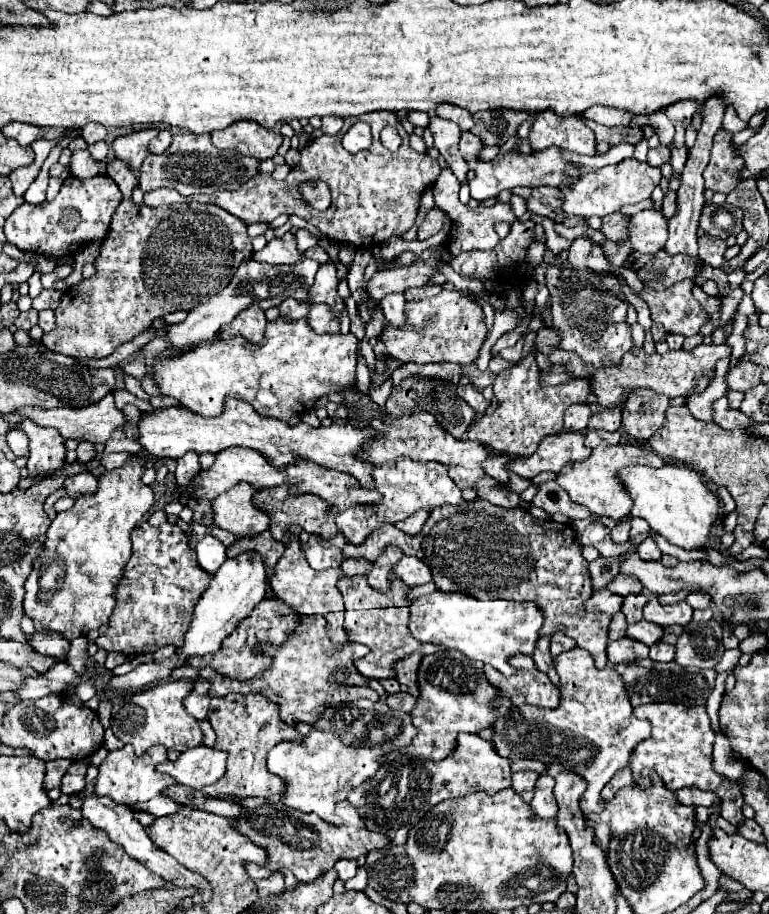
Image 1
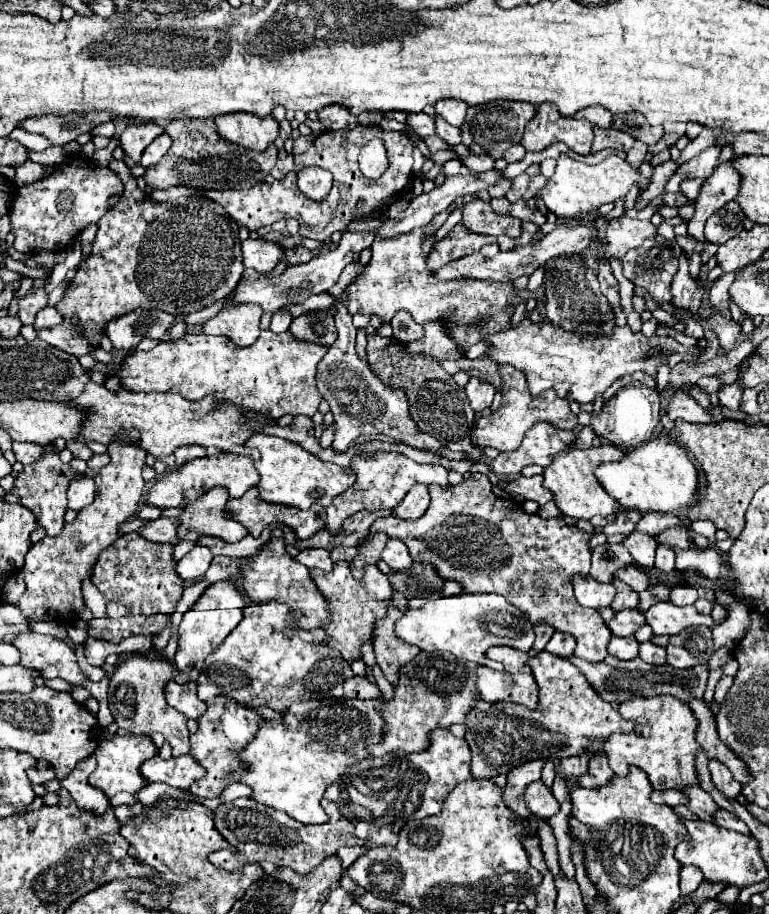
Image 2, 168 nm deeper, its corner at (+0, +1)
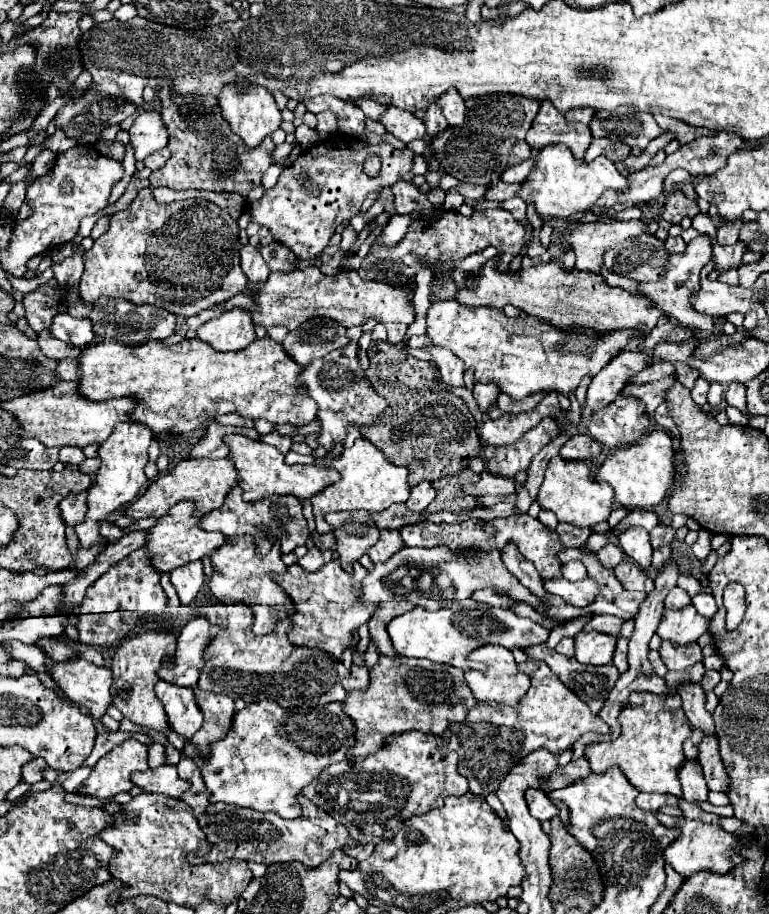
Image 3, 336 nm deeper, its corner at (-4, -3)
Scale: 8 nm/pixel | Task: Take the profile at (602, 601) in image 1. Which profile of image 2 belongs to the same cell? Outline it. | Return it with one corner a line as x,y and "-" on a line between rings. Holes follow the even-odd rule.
573,577
571,585
575,599
583,607
609,607
615,597
613,583
599,583
593,577

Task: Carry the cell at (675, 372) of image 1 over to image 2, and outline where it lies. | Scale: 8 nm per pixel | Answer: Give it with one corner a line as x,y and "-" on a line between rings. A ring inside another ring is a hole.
523,319
517,327
509,327
505,331
497,331
493,335
481,335
481,341
491,345
487,353
499,365
511,365
521,369
527,377
527,385
531,395
539,395
541,391
553,387
559,397
577,403
591,403
597,393
605,393
605,389
619,377
635,371
643,371
649,375
657,375
659,355
645,357
647,351
655,345
661,349
671,349
689,353
691,357
699,357
699,347
683,347
673,337
645,337
643,333
633,333
629,325
615,327
611,337
591,337
589,333
565,331
563,327
551,325
549,321
535,323
531,319

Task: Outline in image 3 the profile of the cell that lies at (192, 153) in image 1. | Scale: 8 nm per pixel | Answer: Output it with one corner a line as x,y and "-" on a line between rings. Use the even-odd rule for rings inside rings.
163,97
161,105
161,117
169,131
167,147
171,151
171,159
151,173
151,187
169,187
173,191
205,189
247,197
249,191
261,183
263,173
273,163
275,143
271,137
267,137
259,149
243,145
243,141
227,129
215,97
179,97
179,101
167,101
167,97

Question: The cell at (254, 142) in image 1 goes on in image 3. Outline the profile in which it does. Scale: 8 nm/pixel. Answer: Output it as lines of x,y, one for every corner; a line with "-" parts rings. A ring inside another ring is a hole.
227,85
219,95
219,107
223,111
223,119
229,123
231,131
243,139
249,147
259,147
261,141
281,127
281,111
275,105
273,95
265,87
251,85
251,89
235,89

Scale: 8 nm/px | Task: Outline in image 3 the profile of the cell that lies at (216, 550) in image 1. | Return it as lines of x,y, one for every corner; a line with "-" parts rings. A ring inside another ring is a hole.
191,561
191,563
171,571
171,583
181,597
181,605
189,605
195,599
203,581
205,581
203,561

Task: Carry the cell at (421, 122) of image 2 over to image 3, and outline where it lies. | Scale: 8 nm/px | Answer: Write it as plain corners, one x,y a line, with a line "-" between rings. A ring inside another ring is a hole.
389,107
383,113
381,123
385,125
385,129
389,133
393,133
403,143
411,143
415,139
423,139
425,133
427,133
425,123
421,119
417,119
413,113
407,113
407,111
401,111
401,109
395,109
395,107

